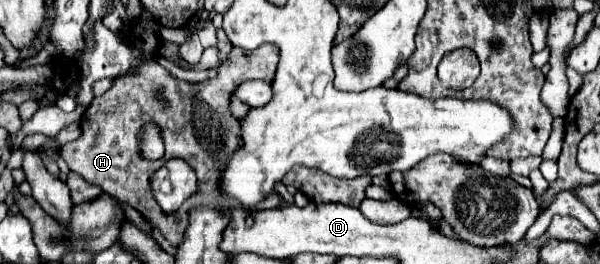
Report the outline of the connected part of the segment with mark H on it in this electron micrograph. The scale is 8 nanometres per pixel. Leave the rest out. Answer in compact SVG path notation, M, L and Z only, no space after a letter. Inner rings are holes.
M137 20L133 28L129 28L129 34L133 34L131 38L137 40L141 52L139 68L113 78L111 88L103 96L91 100L81 118L81 136L61 148L61 158L73 172L101 186L103 192L139 210L169 244L179 244L187 226L189 208L203 204L213 206L213 202L221 206L221 202L227 202L227 198L219 194L217 182L227 158L239 148L239 124L229 114L229 94L235 82L261 79L271 83L279 62L279 48L273 44L261 44L255 50L231 48L215 78L193 84L175 78L157 62L159 56L155 52L143 50L159 48L161 44L153 20ZM145 124L157 124L161 128L165 154L159 160L145 160L139 152L139 134ZM171 158L183 158L197 172L197 192L187 198L177 212L165 214L153 198L149 178Z

